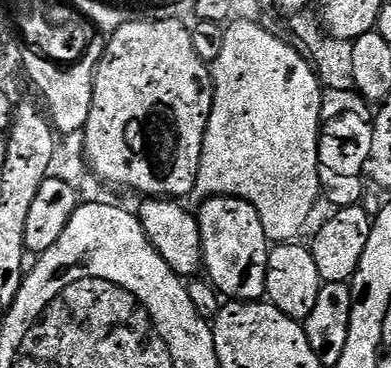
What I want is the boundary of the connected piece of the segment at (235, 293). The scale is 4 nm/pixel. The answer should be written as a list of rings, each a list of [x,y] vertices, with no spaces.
[[[212,195],[202,200],[203,208],[197,211],[203,246],[203,267],[206,278],[219,292],[220,296],[231,301],[254,303],[262,300],[267,293],[267,262],[269,261],[269,240],[265,225],[261,225],[259,208],[249,201],[232,195]]]

